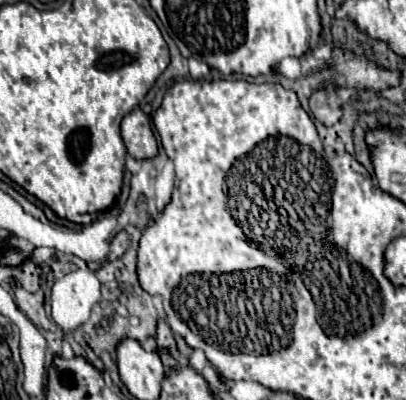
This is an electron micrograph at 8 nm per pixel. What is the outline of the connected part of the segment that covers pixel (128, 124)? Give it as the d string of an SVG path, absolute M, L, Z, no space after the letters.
M138 107L122 119L122 139L134 159L150 159L158 153L158 143L152 133L150 119Z

